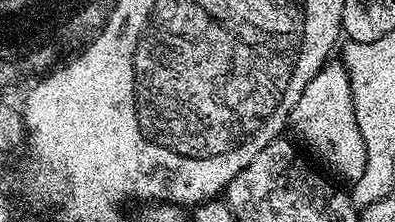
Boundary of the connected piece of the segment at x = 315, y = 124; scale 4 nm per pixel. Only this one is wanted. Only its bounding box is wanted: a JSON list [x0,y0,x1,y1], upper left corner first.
[289,63,368,182]

